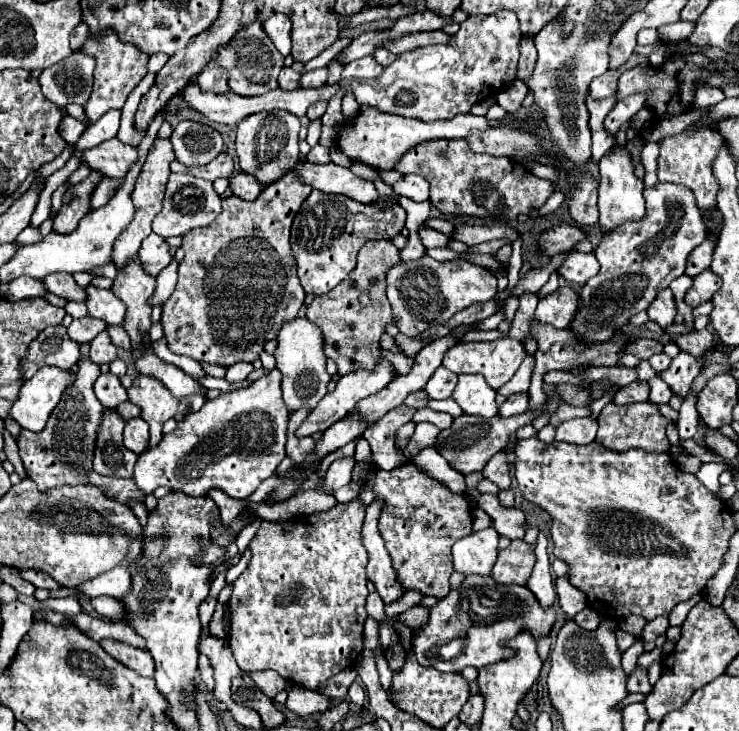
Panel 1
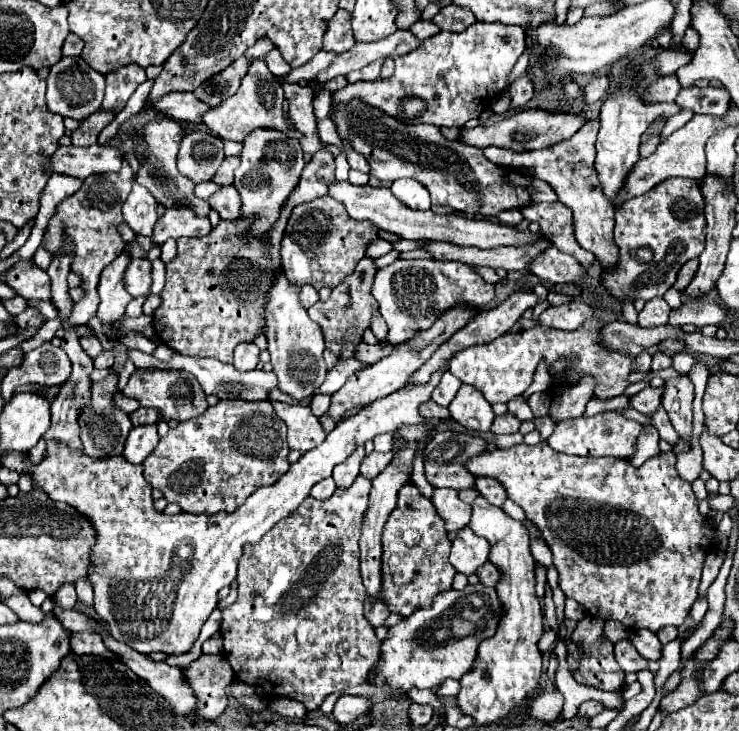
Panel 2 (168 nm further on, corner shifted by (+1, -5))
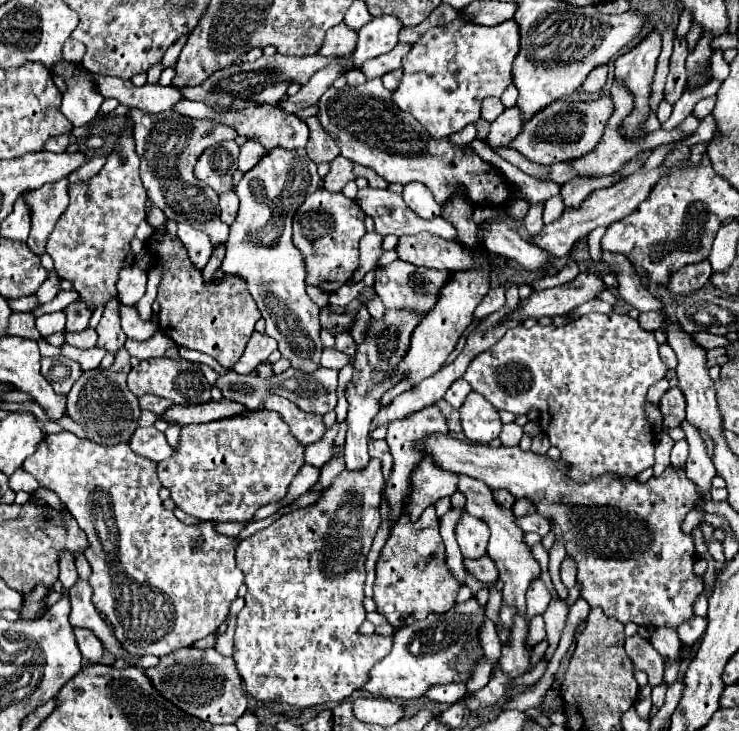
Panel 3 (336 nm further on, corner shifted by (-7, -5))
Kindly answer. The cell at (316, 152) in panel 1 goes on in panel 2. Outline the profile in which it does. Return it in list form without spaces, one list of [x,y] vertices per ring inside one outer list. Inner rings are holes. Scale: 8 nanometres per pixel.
[[[319,150],[305,164],[297,186],[285,200],[279,220],[269,230],[265,242],[249,236],[251,218],[221,220],[207,236],[179,238],[177,258],[167,264],[167,284],[161,292],[163,302],[153,316],[153,326],[161,342],[183,356],[213,356],[231,364],[235,346],[239,342],[253,342],[265,328],[267,294],[281,272],[279,248],[291,210],[327,194],[327,186],[333,180],[333,156],[327,150]]]

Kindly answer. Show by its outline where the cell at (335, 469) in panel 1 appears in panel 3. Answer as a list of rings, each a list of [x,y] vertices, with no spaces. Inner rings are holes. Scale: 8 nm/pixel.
[[[391,308],[385,310],[385,316],[381,320],[373,320],[365,332],[365,340],[357,344],[355,362],[353,362],[353,378],[345,388],[345,398],[349,402],[347,412],[347,438],[345,438],[345,462],[347,470],[361,470],[369,462],[367,442],[369,442],[369,426],[375,414],[381,408],[381,396],[399,384],[403,376],[395,376],[401,358],[407,354],[407,348],[411,344],[411,334],[415,326],[421,322],[421,314],[407,308]]]

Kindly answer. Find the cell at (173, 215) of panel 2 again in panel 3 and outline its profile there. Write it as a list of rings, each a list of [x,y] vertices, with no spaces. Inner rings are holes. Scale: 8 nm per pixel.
[[[179,224],[179,232],[177,232],[179,240],[183,242],[183,246],[187,248],[189,260],[197,270],[203,270],[209,256],[211,256],[211,242],[207,238],[207,234],[187,226],[187,224]]]

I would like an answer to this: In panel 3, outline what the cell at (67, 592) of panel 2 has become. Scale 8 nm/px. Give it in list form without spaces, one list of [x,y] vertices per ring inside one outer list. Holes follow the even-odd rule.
[[[63,550],[63,554],[59,556],[59,580],[63,584],[65,590],[69,590],[75,582],[77,582],[77,570],[75,570],[75,560],[71,556],[69,550]]]

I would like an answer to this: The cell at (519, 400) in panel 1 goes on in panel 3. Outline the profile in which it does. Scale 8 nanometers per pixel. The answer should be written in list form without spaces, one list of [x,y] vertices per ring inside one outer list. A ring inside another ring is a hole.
[[[511,422],[511,424],[503,426],[503,430],[499,434],[499,440],[501,440],[501,446],[509,446],[511,448],[511,446],[519,446],[521,436],[523,436],[523,428],[517,426],[515,422]]]

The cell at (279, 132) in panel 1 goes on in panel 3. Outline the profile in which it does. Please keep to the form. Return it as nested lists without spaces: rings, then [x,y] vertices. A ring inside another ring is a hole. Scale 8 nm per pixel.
[[[271,150],[235,186],[241,206],[231,224],[225,258],[221,262],[225,274],[247,282],[247,290],[267,322],[265,332],[277,340],[283,358],[291,360],[291,366],[303,372],[319,368],[317,362],[323,352],[319,338],[321,308],[305,292],[305,262],[291,242],[291,218],[307,194],[313,194],[319,186],[317,164],[307,158],[305,150]]]

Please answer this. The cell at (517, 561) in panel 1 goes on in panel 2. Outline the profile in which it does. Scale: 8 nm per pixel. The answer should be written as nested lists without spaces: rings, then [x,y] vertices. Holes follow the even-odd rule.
[[[485,562],[477,570],[477,574],[479,574],[481,584],[485,584],[485,586],[497,586],[497,582],[499,582],[499,568],[493,566],[493,562]]]

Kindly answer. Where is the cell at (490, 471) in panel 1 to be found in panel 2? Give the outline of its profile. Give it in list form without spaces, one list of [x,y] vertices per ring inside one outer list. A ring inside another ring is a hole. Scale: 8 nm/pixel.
[[[479,476],[475,482],[475,488],[479,490],[481,496],[485,496],[493,506],[501,506],[507,500],[507,492],[503,490],[503,486],[489,476]]]

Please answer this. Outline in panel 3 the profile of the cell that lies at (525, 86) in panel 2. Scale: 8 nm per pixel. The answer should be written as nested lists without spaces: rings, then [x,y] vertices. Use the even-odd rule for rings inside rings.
[[[507,108],[507,110],[501,114],[501,118],[497,118],[497,120],[491,124],[485,142],[487,142],[491,148],[507,148],[509,142],[521,132],[521,128],[523,128],[523,122],[519,122],[519,110]]]

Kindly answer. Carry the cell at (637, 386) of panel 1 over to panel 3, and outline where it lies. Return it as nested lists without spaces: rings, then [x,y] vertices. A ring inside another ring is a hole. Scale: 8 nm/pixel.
[[[671,388],[659,404],[659,410],[663,414],[663,430],[677,428],[685,420],[685,398],[679,388]]]

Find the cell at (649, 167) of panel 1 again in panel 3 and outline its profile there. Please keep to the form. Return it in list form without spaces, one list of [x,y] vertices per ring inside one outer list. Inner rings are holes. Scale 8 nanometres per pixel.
[[[709,96],[709,98],[703,98],[703,100],[699,100],[697,104],[695,104],[695,110],[693,110],[693,114],[697,116],[697,118],[705,118],[707,114],[711,114],[713,112],[713,106],[715,106],[715,96]]]

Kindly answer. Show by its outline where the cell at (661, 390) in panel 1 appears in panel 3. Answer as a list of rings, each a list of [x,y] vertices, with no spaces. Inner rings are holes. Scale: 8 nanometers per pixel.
[[[679,440],[671,450],[671,468],[683,470],[685,462],[687,462],[687,440]]]

